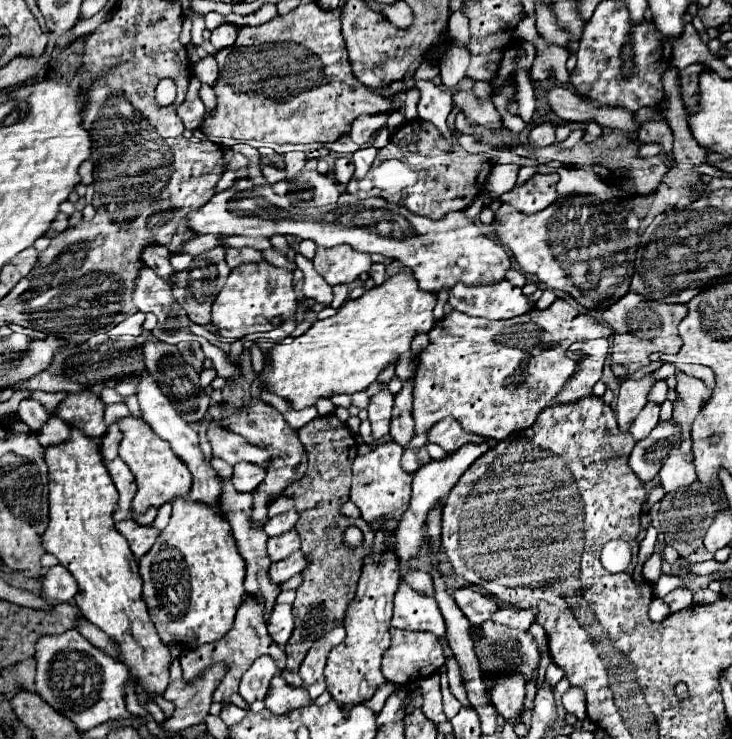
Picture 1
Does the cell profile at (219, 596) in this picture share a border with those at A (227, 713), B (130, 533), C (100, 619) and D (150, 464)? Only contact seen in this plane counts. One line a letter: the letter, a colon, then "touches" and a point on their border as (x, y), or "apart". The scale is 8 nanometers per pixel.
A: apart
B: touches (151, 547)
C: touches (147, 607)
D: touches (179, 497)

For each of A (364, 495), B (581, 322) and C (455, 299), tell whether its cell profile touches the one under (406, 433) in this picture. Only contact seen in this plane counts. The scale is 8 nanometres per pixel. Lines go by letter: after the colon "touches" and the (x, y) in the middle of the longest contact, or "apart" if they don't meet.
A: touches (398, 444)
B: touches (411, 407)
C: apart

